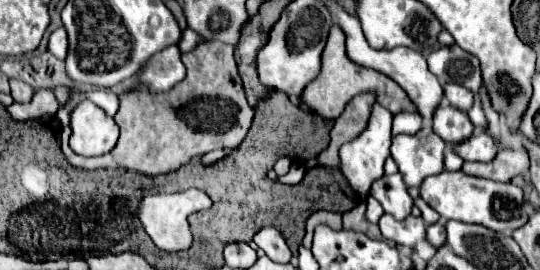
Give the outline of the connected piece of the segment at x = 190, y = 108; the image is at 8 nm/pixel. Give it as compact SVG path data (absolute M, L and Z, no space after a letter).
M202 42L194 52L182 54L186 76L170 92L150 94L146 88L120 92L120 108L114 120L120 124L120 140L110 154L98 158L78 156L70 146L70 126L62 122L62 152L66 160L84 170L128 168L148 176L168 174L184 166L190 158L216 148L236 148L246 138L254 108L246 100L242 78L234 60L234 46L222 42Z

